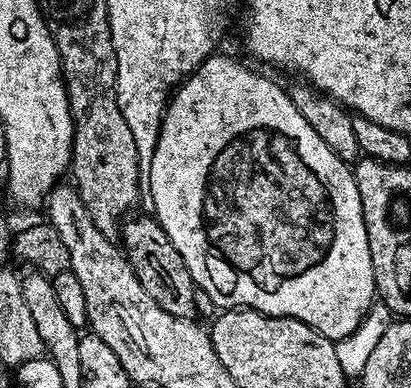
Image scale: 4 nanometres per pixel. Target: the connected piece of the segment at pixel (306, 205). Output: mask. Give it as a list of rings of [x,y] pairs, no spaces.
[[[220,54],[209,55],[207,61],[176,88],[164,108],[158,145],[154,149],[154,161],[150,161],[150,169],[146,173],[146,191],[147,194],[148,191],[152,194],[151,210],[154,217],[174,245],[174,249],[178,249],[182,261],[186,261],[186,269],[190,269],[190,277],[197,288],[205,290],[217,308],[247,309],[260,311],[264,315],[297,319],[314,330],[321,331],[327,339],[335,341],[346,337],[354,333],[354,329],[358,329],[358,325],[364,320],[364,314],[371,309],[378,295],[370,261],[366,221],[353,168],[341,161],[334,149],[330,149],[330,145],[326,145],[326,141],[322,141],[322,137],[314,133],[314,129],[310,129],[306,117],[298,113],[294,101],[283,86],[280,88],[274,80],[243,67],[238,60],[231,59],[228,55]]]

